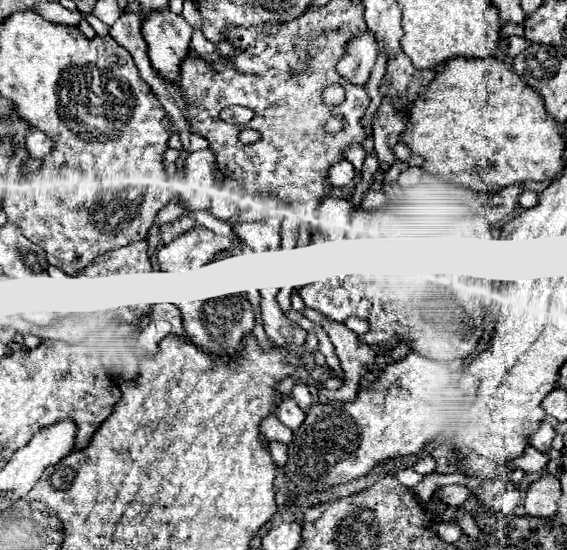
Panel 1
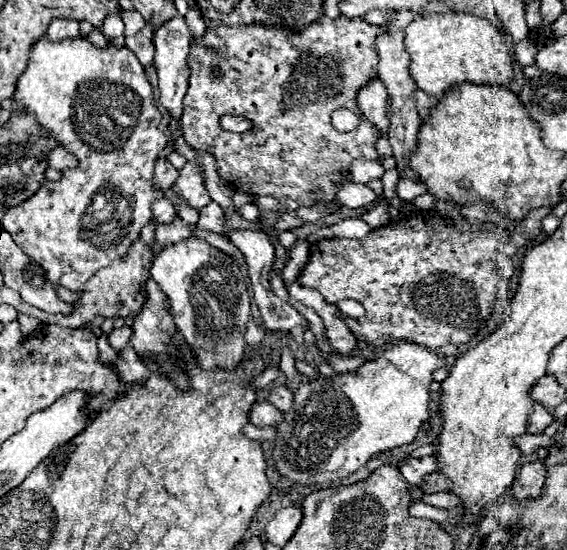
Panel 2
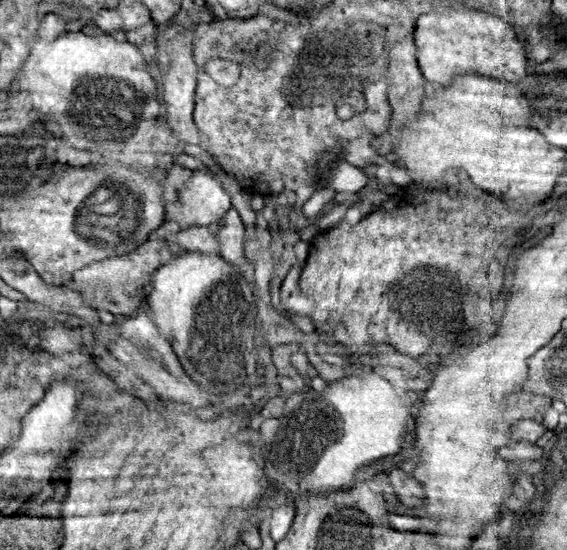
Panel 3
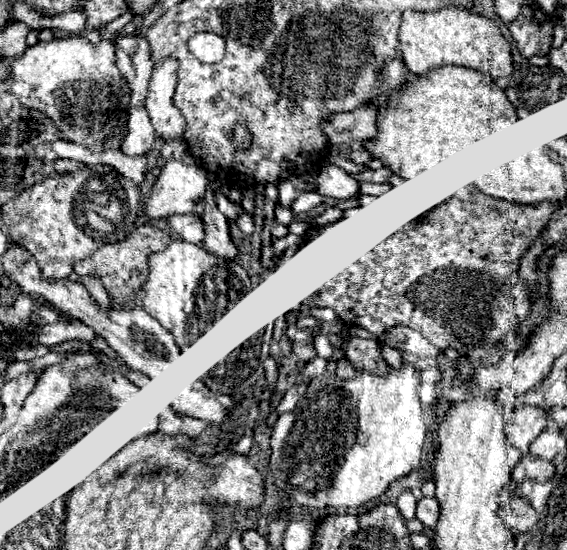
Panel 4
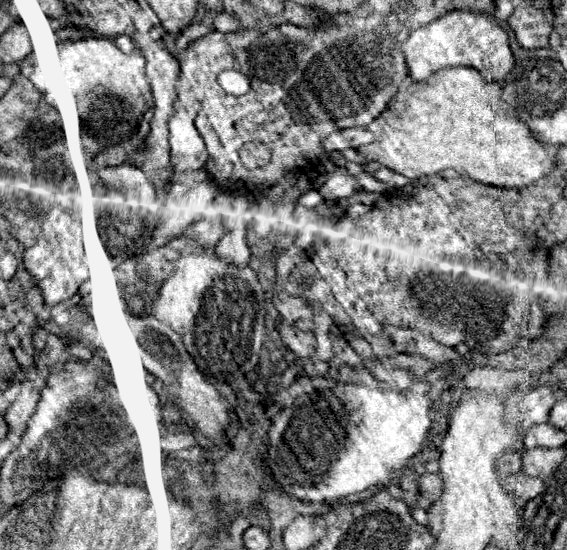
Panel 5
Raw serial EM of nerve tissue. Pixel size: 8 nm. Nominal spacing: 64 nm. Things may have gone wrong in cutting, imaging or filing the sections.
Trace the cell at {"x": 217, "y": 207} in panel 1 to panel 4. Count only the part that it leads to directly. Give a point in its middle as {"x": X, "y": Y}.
{"x": 220, "y": 245}

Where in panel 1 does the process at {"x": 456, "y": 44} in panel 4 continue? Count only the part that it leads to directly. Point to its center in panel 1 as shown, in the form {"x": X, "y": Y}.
{"x": 441, "y": 19}

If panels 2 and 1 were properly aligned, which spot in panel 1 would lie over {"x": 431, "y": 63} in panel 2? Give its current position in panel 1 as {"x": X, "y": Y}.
{"x": 421, "y": 33}

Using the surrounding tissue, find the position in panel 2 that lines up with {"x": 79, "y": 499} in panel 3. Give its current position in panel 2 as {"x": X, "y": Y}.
{"x": 72, "y": 486}

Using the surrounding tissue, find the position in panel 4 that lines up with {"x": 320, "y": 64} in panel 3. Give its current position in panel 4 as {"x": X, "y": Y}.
{"x": 306, "y": 49}

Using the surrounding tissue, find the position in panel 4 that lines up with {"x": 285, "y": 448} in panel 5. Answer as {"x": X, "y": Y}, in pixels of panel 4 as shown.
{"x": 286, "y": 453}

